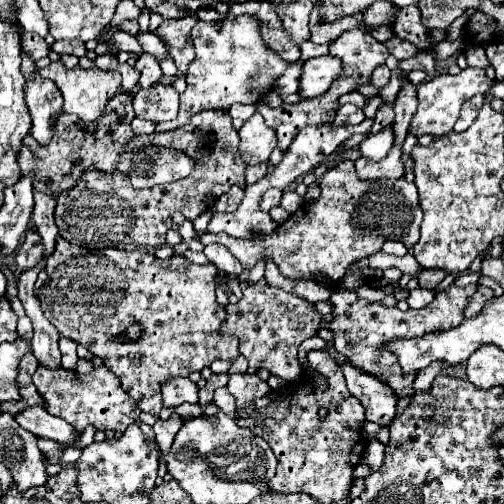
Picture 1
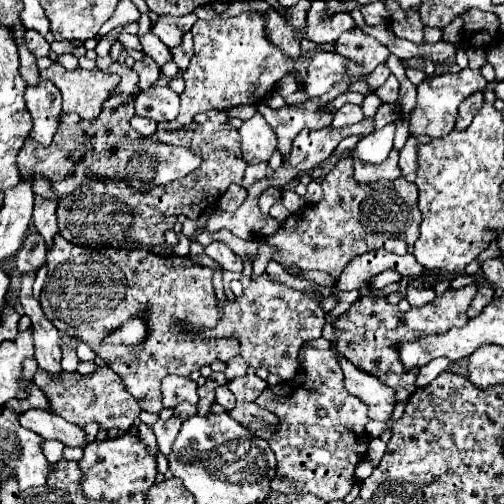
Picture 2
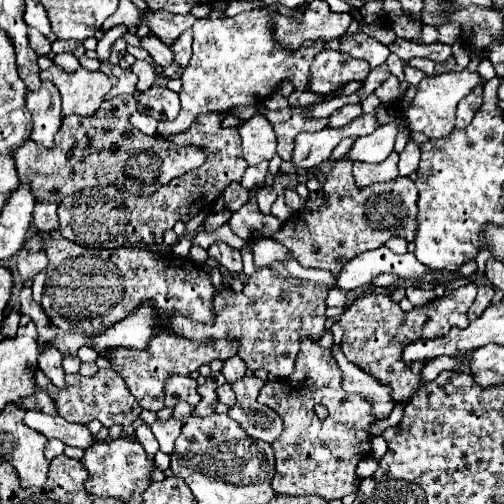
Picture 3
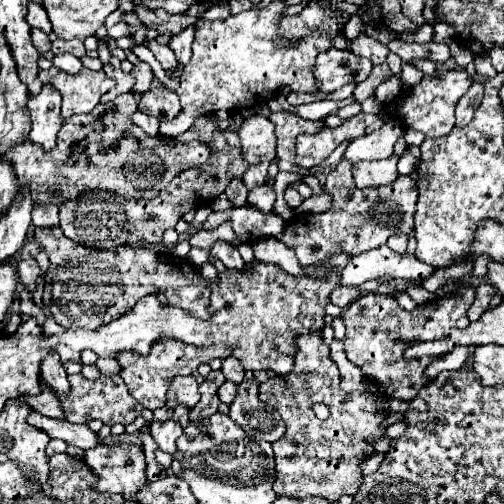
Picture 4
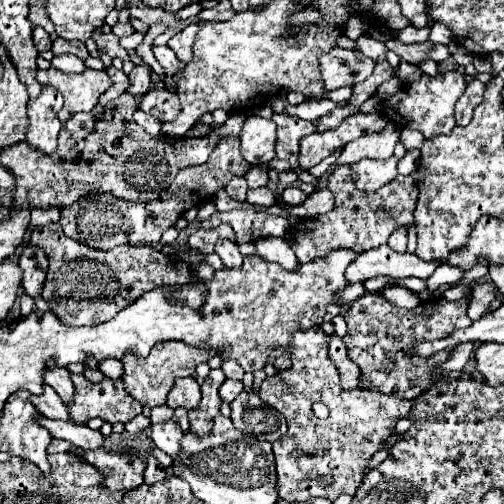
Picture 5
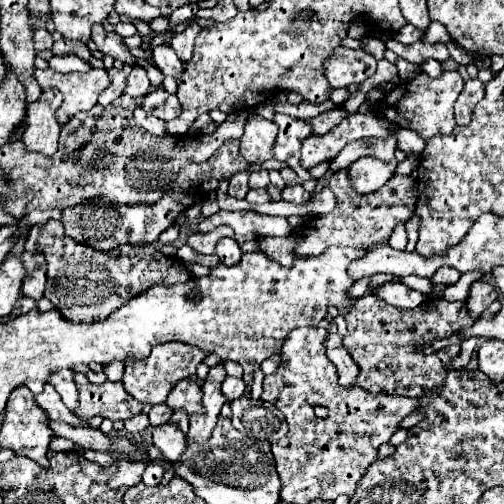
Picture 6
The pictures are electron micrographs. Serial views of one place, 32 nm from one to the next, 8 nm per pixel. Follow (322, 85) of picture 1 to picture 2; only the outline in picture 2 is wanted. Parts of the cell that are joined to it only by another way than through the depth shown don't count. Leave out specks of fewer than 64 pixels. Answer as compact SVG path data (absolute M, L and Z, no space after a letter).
M332 52L316 54L306 66L302 92L310 98L322 96L332 84L336 84L336 80L340 80L340 76L344 76L346 70L348 68L344 68L344 60L340 60L340 56L332 56Z

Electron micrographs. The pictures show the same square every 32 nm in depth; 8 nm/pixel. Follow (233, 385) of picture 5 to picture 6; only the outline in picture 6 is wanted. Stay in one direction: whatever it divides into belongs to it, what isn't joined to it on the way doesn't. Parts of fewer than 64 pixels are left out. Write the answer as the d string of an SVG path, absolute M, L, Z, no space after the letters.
M226 378L224 382L222 382L222 394L224 394L224 398L228 400L228 402L232 402L232 400L236 400L236 398L240 398L242 394L244 394L244 380L238 380L238 378Z

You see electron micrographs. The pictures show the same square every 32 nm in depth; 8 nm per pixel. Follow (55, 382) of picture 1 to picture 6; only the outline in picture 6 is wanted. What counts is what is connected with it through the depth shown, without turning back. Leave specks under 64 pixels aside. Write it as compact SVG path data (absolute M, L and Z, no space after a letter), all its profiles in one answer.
M74 374L74 382L78 388L78 406L72 412L82 420L102 416L116 422L142 412L142 404L128 396L122 382L106 380L104 384L92 384L84 374Z

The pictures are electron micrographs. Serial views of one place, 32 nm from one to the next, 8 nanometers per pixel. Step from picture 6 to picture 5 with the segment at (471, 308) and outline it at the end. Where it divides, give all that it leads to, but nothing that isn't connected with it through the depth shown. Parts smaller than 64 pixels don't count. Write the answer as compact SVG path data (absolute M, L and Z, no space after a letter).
M478 282L472 286L472 302L468 306L470 320L478 320L484 312L488 312L490 302L496 298L496 288L490 282Z

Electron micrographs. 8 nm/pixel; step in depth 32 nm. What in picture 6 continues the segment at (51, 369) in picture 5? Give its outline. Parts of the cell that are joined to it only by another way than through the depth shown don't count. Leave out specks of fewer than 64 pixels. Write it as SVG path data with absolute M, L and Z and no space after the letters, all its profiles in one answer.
M56 370L54 374L48 376L48 384L54 386L54 390L60 394L62 402L68 408L76 408L76 396L78 396L72 376L74 376L72 370Z

